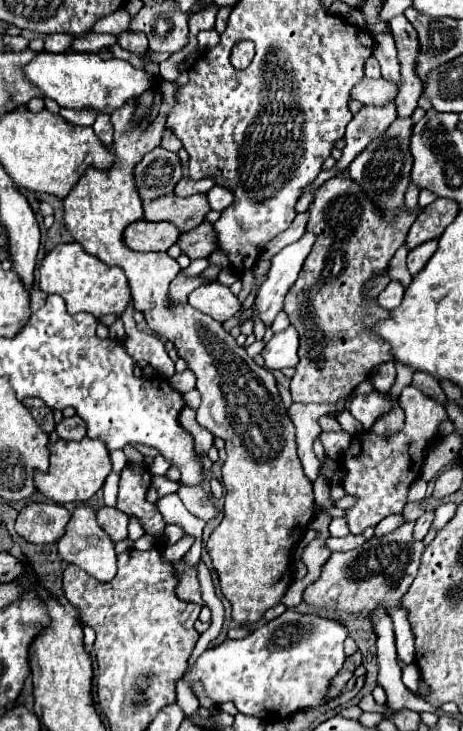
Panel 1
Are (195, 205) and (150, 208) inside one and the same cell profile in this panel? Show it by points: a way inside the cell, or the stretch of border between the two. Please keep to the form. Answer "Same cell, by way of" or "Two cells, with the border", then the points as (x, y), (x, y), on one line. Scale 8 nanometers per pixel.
Same cell, by way of (173, 213)

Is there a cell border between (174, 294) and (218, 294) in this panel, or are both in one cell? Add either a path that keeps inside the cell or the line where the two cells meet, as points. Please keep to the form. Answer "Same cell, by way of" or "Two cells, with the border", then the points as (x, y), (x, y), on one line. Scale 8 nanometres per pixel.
Two cells, with the border (188, 304), (188, 296), (191, 294), (191, 291), (194, 291), (195, 289), (197, 289), (197, 287), (203, 286), (207, 282)

